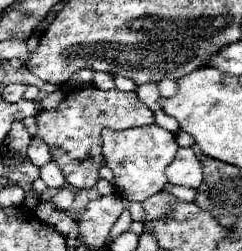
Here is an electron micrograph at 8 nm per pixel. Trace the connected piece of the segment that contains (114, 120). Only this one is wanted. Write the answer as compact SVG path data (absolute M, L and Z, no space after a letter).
M78 88L72 90L64 102L52 110L46 112L42 110L36 116L38 122L38 138L42 138L52 152L52 160L60 166L66 182L74 188L92 188L96 184L98 168L102 166L102 128L112 128L112 130L126 130L134 126L144 126L152 124L152 112L150 108L140 102L136 92L122 92L122 90L82 90Z

